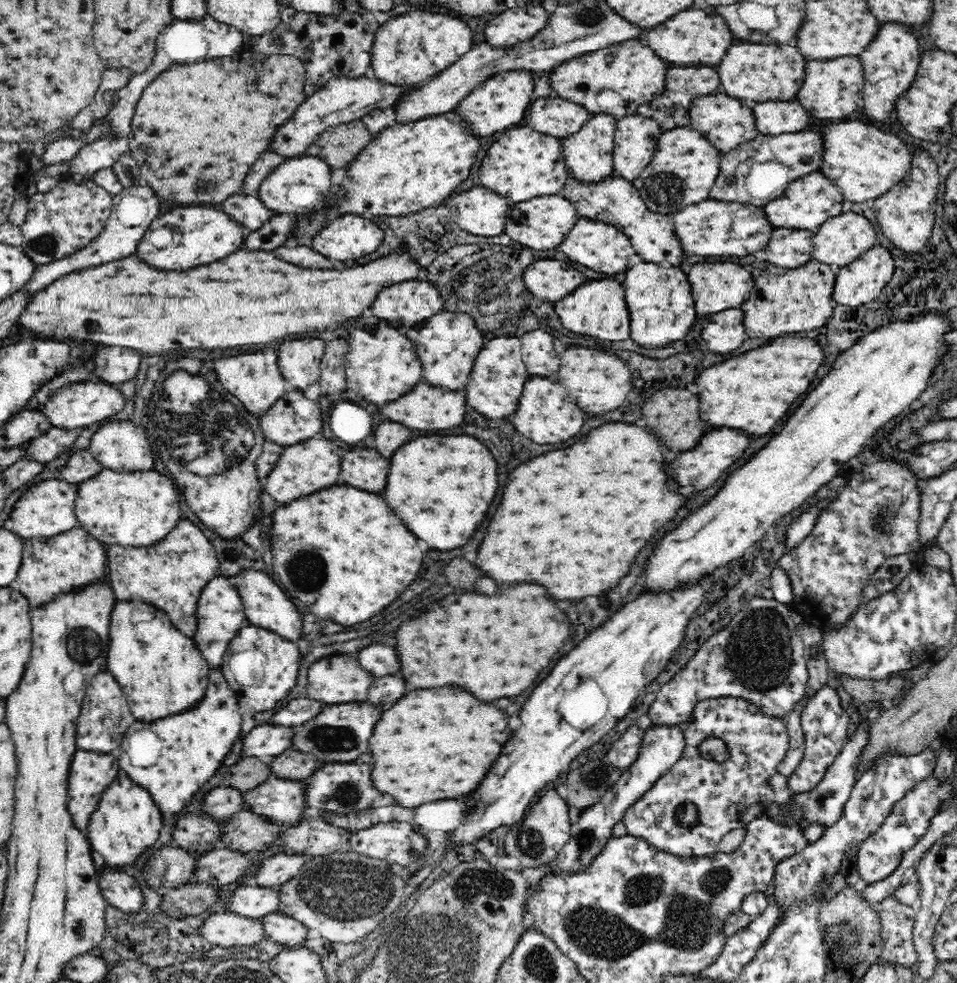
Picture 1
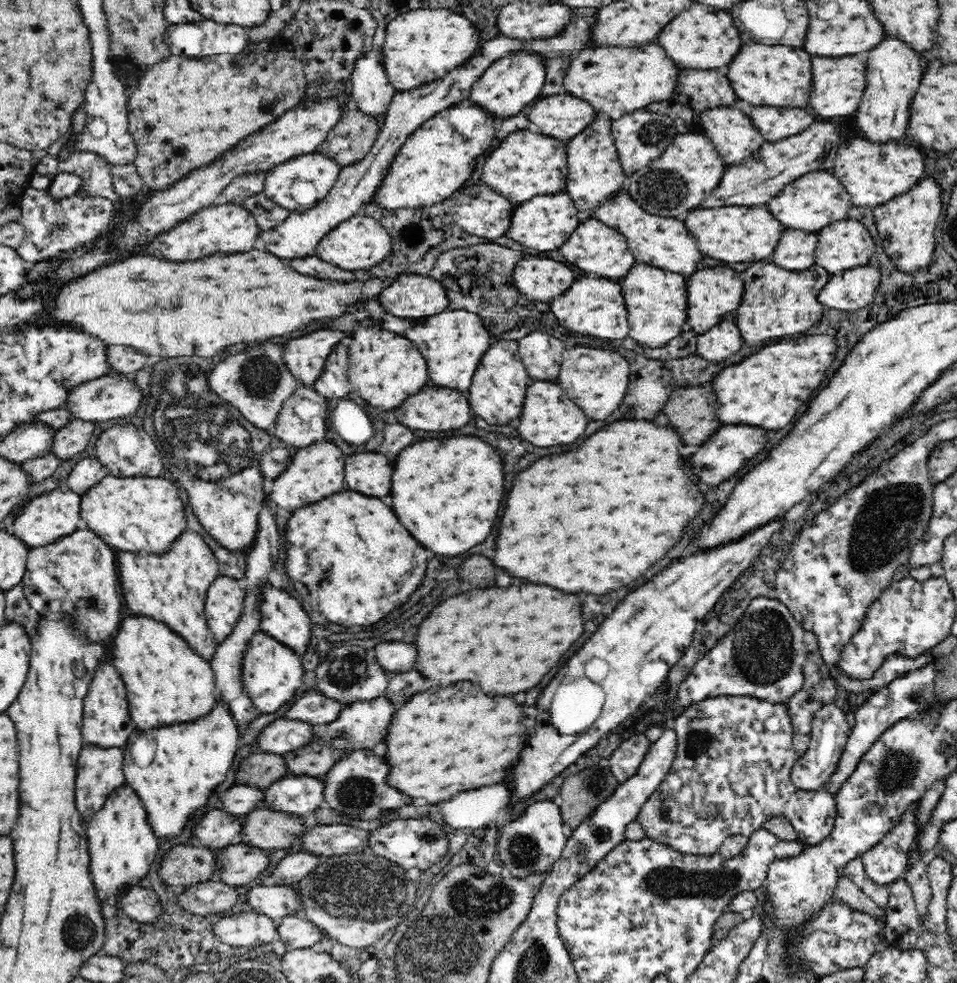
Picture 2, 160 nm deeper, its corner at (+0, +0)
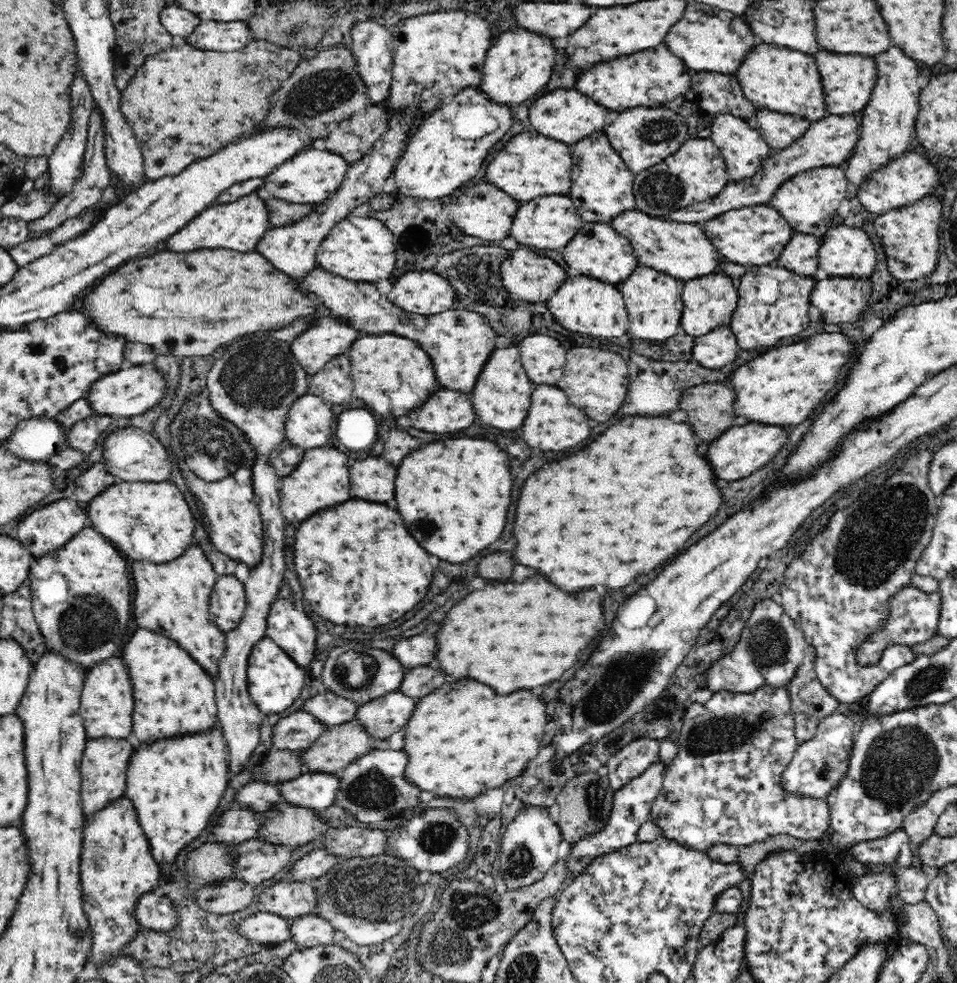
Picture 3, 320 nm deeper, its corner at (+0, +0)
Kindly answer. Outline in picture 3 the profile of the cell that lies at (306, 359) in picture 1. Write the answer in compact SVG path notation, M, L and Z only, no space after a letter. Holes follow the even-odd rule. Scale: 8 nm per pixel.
M335 316L332 318L322 318L318 325L306 332L302 332L294 342L292 342L292 354L296 356L295 361L302 366L302 369L308 374L316 374L320 369L329 362L328 356L334 358L334 354L342 355L346 354L344 352L348 346L351 346L352 340L356 338L356 329L348 328L350 324L346 319L334 320Z

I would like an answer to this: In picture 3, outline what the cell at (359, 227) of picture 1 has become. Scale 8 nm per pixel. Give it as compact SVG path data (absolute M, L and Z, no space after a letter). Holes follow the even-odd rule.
M354 213L333 226L320 243L315 257L317 266L322 266L332 274L344 275L348 279L357 279L358 282L388 280L396 262L394 236L380 220Z

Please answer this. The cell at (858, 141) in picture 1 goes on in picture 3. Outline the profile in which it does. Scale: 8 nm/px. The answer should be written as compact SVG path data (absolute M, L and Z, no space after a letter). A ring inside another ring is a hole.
M907 151L896 155L882 167L876 167L870 171L855 188L853 197L868 212L881 215L886 214L889 210L894 210L896 207L914 203L923 195L937 194L938 186L940 186L940 182L938 182L938 172L936 172L934 165L920 154Z

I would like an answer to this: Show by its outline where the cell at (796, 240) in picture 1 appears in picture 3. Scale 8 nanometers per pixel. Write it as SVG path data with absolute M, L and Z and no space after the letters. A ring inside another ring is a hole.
M796 234L782 250L780 260L775 265L796 272L818 278L818 250L822 237L812 234Z

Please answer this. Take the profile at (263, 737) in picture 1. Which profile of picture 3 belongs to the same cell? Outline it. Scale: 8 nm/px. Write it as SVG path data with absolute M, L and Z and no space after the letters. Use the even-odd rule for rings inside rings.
M302 710L282 718L271 731L271 744L276 749L305 751L327 726Z

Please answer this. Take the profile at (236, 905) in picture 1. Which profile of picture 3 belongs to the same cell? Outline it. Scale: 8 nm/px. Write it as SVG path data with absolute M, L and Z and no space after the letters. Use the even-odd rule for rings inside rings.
M288 879L265 888L259 902L267 913L289 920L316 914L316 894L311 882Z

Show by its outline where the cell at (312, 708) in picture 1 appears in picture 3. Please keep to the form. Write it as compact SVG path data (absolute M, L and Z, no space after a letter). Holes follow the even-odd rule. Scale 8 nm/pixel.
M327 691L306 700L301 710L318 718L328 727L355 721L355 712L358 708L359 706L354 701Z

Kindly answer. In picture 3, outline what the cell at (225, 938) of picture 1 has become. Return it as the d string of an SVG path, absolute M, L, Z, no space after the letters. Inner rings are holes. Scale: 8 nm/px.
M258 912L242 920L238 931L250 939L257 948L267 945L278 945L290 939L291 920L278 917L276 914Z

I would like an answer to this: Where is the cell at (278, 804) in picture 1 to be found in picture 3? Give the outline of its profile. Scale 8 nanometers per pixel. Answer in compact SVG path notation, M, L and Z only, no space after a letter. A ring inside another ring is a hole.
M303 772L279 785L279 794L290 805L322 812L334 804L338 775Z

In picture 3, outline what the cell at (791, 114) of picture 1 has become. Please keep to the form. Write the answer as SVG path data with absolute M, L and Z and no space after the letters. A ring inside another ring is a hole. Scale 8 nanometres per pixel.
M758 109L751 123L773 152L783 150L783 147L796 142L810 126L808 120L768 109Z

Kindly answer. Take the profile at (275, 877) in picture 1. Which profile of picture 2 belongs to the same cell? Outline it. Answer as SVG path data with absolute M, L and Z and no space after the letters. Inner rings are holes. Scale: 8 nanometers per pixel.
M301 851L288 854L280 860L271 876L276 879L278 885L293 886L311 874L311 871L314 871L320 862L321 857L310 852Z

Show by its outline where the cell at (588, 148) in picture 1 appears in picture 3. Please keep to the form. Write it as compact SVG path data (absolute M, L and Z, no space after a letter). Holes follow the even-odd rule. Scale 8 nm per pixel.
M604 130L592 131L570 147L572 166L568 196L574 200L580 216L586 222L609 224L615 215L622 214L624 210L636 210L633 191L635 174L626 166L617 150L613 149Z

